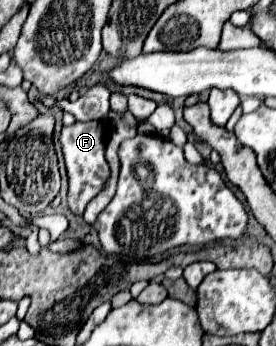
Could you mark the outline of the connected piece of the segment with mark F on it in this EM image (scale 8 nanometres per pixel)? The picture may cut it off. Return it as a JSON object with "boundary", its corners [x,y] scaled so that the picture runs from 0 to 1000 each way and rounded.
{"boundary":[[[362,347],[326,353],[268,353],[261,364],[225,364],[217,376],[217,416],[232,439],[232,474],[246,497],[246,595],[268,618],[297,618],[312,590],[370,549],[377,526],[391,520],[399,486],[377,457],[384,416],[399,399],[399,370]]]}

